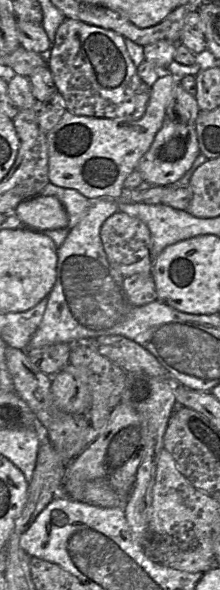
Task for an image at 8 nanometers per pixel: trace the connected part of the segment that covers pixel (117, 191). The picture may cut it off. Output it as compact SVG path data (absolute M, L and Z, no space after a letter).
M164 72L151 86L146 111L137 120L78 116L66 111L58 124L46 134L50 183L75 189L89 200L121 199L123 183L137 169L161 129L167 105L180 79Z

